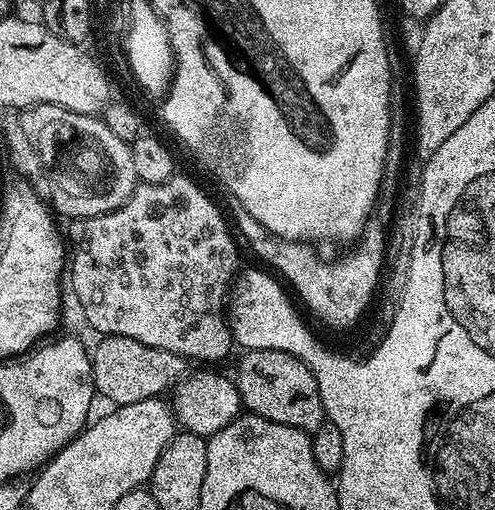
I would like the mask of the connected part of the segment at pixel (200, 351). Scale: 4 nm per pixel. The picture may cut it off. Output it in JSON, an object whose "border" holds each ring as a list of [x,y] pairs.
{"border":[[[173,176],[164,183],[141,183],[132,192],[132,196],[123,206],[116,208],[107,214],[101,214],[95,218],[75,218],[69,223],[68,246],[72,253],[68,258],[68,286],[74,289],[74,298],[86,317],[86,322],[94,330],[99,330],[99,335],[128,336],[128,340],[140,340],[140,344],[148,344],[152,348],[164,348],[168,352],[176,352],[180,357],[202,362],[198,364],[214,364],[221,358],[230,354],[232,339],[230,336],[230,323],[224,317],[228,310],[228,295],[232,289],[232,283],[239,273],[238,250],[234,247],[235,235],[228,225],[227,219],[218,211],[218,206],[193,182],[190,178]]]}

